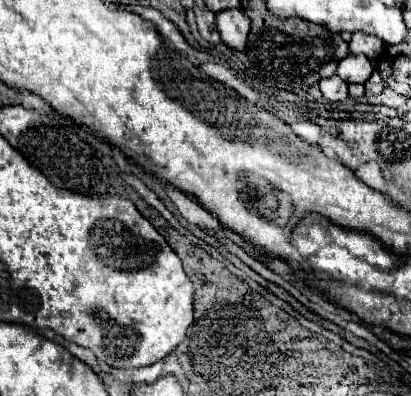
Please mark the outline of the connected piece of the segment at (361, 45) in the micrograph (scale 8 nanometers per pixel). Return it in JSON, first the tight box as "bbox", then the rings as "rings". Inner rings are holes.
{"bbox":[349,33,385,61],"rings":[[[353,33],[353,39],[349,43],[351,53],[355,53],[355,55],[363,53],[371,61],[375,61],[381,55],[383,47],[385,47],[385,43],[379,37],[371,37],[371,35],[365,35],[365,33]]]}

